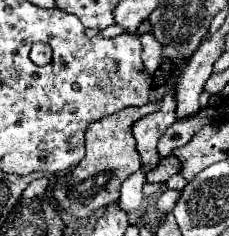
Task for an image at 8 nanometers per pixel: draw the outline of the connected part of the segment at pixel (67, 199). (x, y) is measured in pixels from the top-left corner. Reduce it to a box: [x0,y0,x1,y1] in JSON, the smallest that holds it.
[52,104,160,218]

